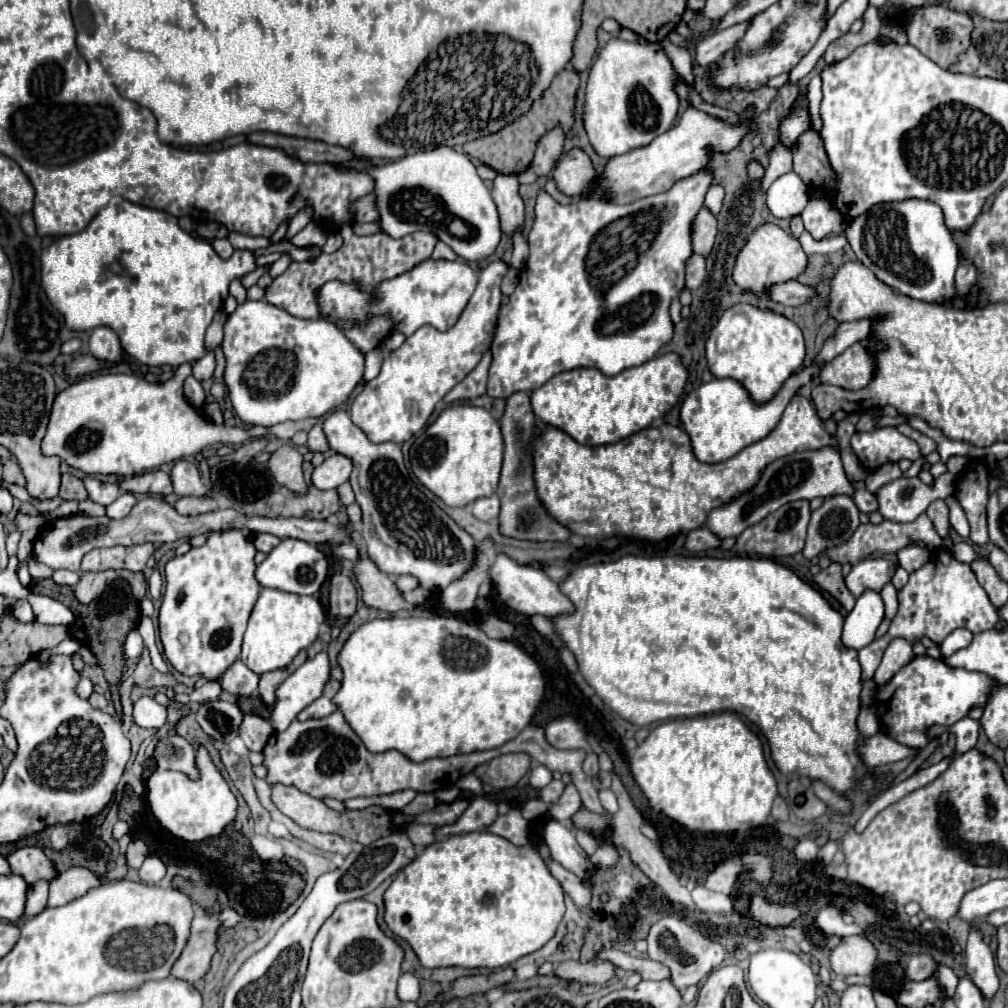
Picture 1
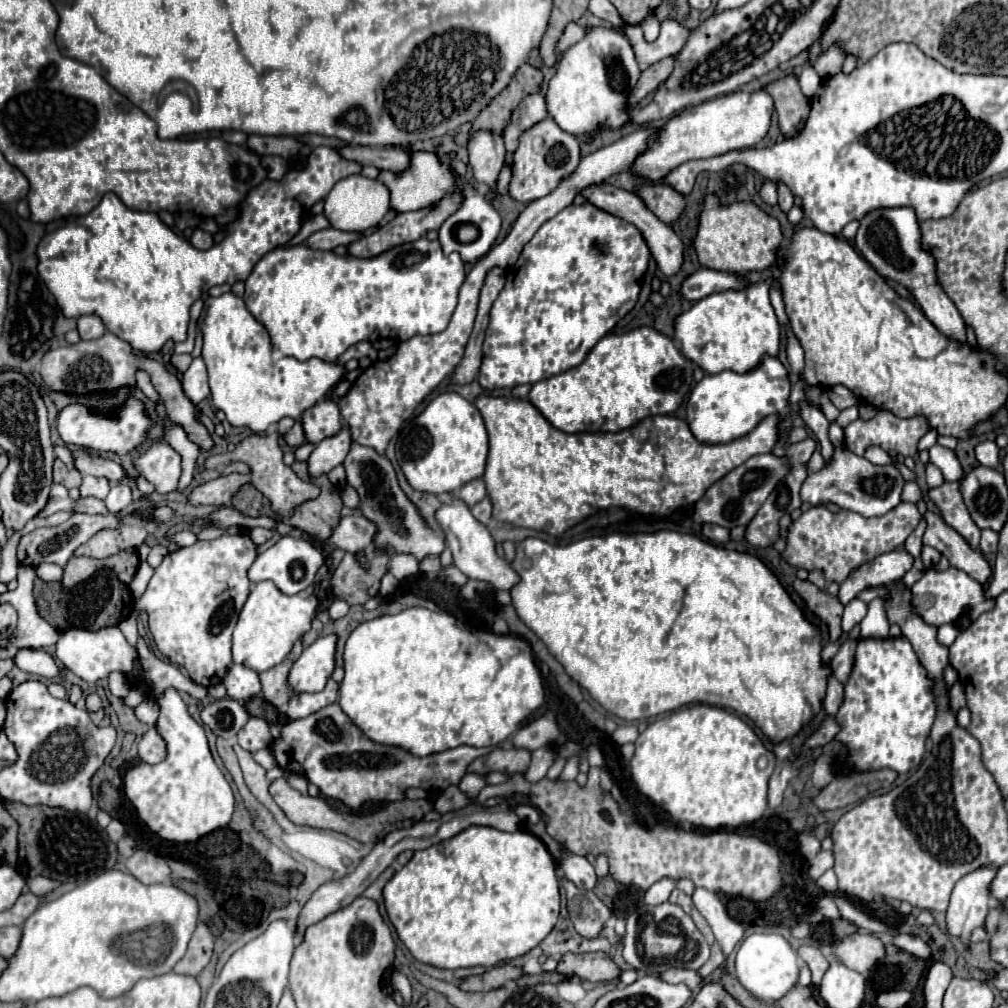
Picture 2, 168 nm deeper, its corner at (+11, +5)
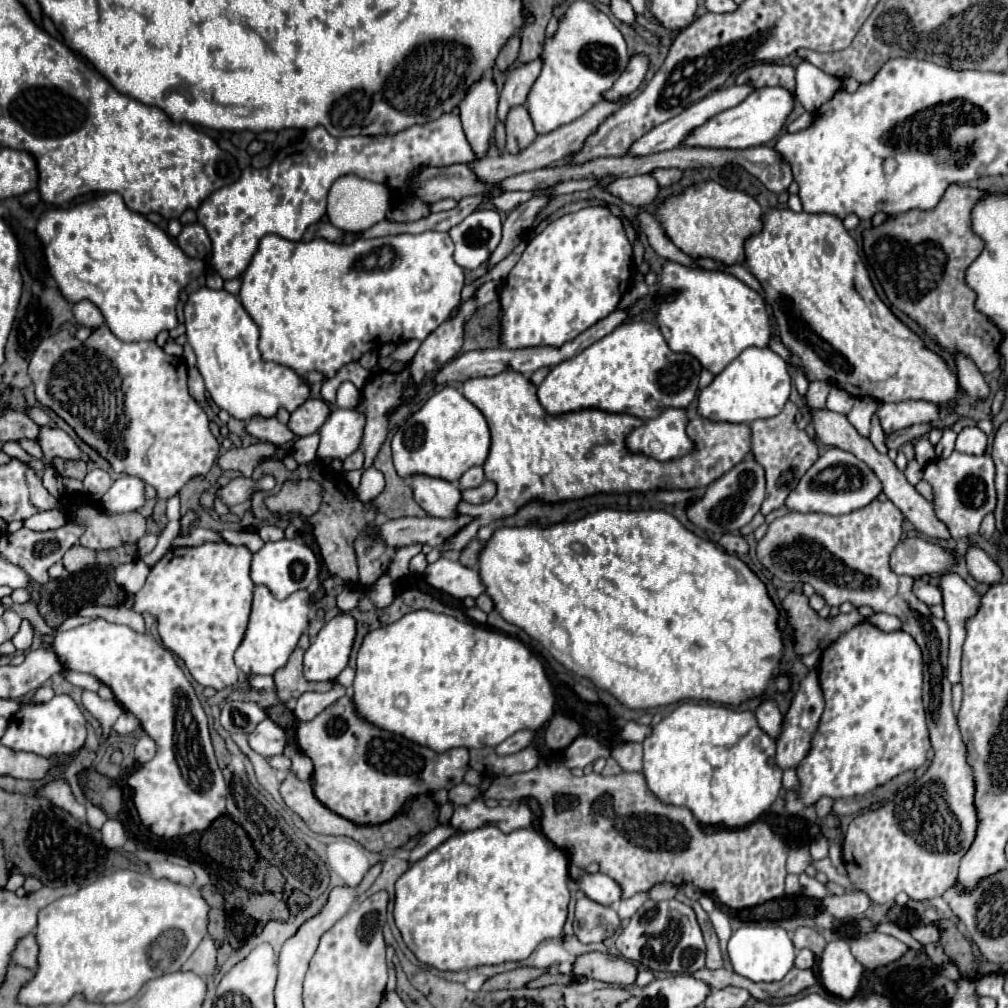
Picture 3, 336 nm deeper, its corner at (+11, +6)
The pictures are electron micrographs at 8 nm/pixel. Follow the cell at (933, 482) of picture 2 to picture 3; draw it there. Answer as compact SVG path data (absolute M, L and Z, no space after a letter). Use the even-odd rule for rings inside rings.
M953 452L949 458L935 458L923 468L923 480L931 486L933 508L937 518L947 526L953 540L973 536L979 530L985 514L995 510L995 464L989 454L969 456Z

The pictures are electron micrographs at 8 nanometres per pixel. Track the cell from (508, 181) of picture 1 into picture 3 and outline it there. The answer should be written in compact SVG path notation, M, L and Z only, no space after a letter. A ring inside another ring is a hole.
M483 78L467 90L467 96L459 104L463 130L477 158L487 156L493 126L497 122L497 98L499 92L495 82L491 78Z

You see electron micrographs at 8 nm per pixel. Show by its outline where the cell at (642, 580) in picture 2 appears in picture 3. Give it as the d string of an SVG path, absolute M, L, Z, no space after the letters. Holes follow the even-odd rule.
M597 510L579 520L557 522L551 526L539 526L529 522L527 526L503 526L493 532L479 554L479 576L485 586L485 594L491 596L493 608L513 626L525 630L533 640L541 642L549 654L563 664L567 670L589 678L597 688L611 692L623 706L633 710L647 710L657 706L667 706L679 700L711 700L719 704L741 704L743 700L763 696L767 690L783 692L787 690L787 676L779 672L779 662L783 656L781 632L777 628L777 608L771 602L765 584L743 564L737 556L727 554L713 542L707 542L675 520L663 510Z

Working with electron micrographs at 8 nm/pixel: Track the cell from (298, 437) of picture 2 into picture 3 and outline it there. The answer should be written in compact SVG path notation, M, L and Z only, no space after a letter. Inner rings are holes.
M253 416L251 420L247 420L245 432L259 438L261 442L269 442L275 446L287 444L295 438L295 434L285 424L279 424L277 418L263 418L263 416Z

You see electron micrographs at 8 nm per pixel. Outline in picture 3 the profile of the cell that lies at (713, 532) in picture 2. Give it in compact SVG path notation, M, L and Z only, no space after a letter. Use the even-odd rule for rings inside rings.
M723 534L719 540L719 546L725 548L725 552L729 552L729 554L747 554L749 552L745 538L735 536L735 534Z

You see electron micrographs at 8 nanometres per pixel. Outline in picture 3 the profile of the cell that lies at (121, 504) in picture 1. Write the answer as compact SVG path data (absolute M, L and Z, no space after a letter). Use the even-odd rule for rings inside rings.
M121 476L101 498L101 504L113 514L135 512L145 504L145 482L137 476Z

